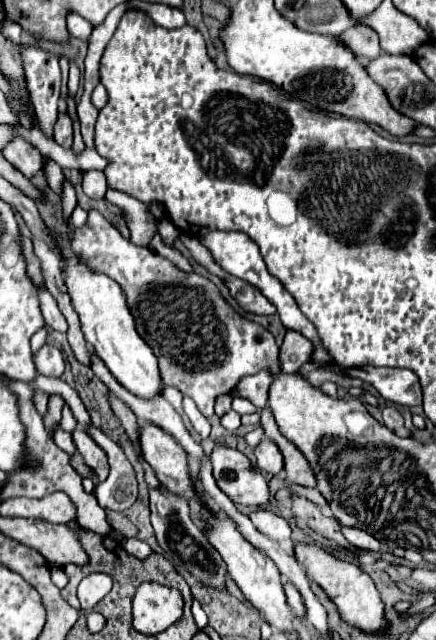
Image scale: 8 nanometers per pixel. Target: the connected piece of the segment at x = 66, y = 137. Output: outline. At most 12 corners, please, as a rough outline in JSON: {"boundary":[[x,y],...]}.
{"boundary":[[58,115],[54,125],[54,141],[72,147],[72,119]]}

